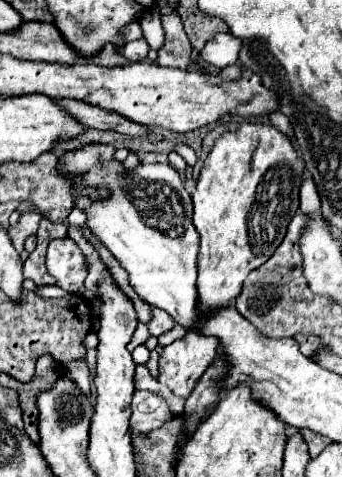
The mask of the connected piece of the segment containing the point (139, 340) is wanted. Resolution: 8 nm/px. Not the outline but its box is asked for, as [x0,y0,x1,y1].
[129,324,149,350]

